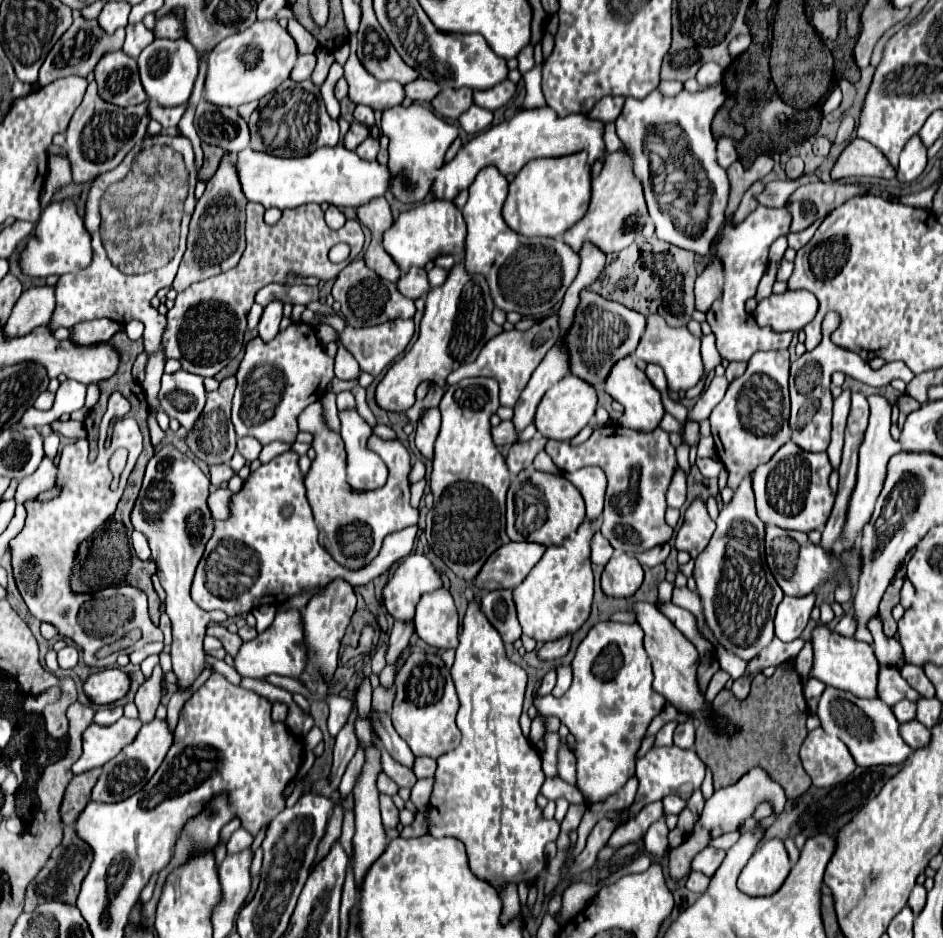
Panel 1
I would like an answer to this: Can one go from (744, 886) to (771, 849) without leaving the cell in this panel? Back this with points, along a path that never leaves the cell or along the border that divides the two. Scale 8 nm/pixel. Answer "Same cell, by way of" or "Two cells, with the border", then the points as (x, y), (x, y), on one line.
Same cell, by way of (761, 858)

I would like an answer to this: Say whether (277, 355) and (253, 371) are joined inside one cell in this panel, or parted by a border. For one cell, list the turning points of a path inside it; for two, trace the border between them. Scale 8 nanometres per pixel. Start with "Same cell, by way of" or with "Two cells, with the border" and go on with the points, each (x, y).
Same cell, by way of (266, 365)

